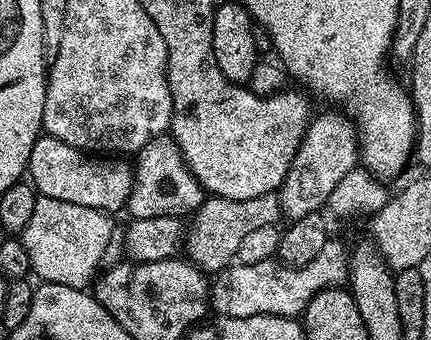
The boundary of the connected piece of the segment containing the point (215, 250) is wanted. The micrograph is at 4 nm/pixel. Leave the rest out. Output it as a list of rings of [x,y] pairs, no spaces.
[[[277,192],[265,193],[256,199],[224,199],[207,196],[189,218],[184,229],[184,253],[190,264],[198,266],[207,275],[217,275],[236,258],[240,243],[259,227],[278,225],[282,208]]]

